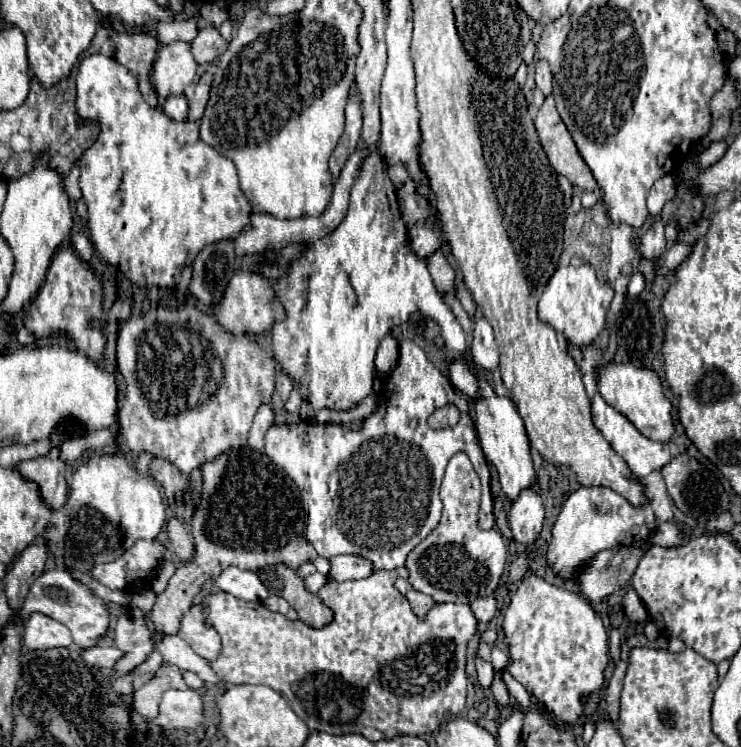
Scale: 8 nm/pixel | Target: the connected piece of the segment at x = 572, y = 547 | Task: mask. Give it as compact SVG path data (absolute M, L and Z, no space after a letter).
M580 486L570 492L562 512L552 528L552 542L548 548L548 562L564 580L576 574L580 564L588 562L596 552L604 548L616 548L620 544L644 544L656 528L656 516L650 502L632 506L626 498L604 486Z

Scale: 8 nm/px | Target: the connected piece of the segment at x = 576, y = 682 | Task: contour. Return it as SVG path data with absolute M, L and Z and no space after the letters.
M534 574L522 580L504 614L502 642L508 648L506 670L560 722L574 724L584 712L584 696L604 686L606 628L590 602L576 592L548 584Z

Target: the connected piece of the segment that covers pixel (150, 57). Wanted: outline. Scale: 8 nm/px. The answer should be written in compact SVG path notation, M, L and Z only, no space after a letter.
M100 26L96 30L96 36L92 38L90 52L96 52L96 48L98 52L106 52L116 60L120 60L120 64L124 64L138 78L144 100L148 100L148 104L152 106L158 104L156 90L150 84L152 64L158 50L158 42L152 34L146 34L146 32L120 34L112 28Z

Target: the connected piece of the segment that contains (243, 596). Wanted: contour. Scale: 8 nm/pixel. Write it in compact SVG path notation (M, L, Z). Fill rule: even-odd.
M228 566L220 572L220 576L214 580L214 586L222 592L228 592L240 600L252 600L252 602L264 602L268 598L266 586L260 582L260 578L250 572L242 570L238 566Z

